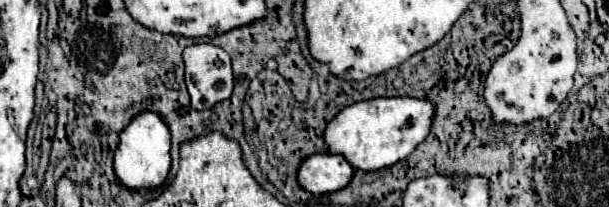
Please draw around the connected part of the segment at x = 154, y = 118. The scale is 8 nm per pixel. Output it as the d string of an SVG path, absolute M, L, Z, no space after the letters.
M144 111L132 119L122 131L120 145L114 155L114 173L120 185L132 191L156 189L164 183L170 171L170 131L160 115Z

